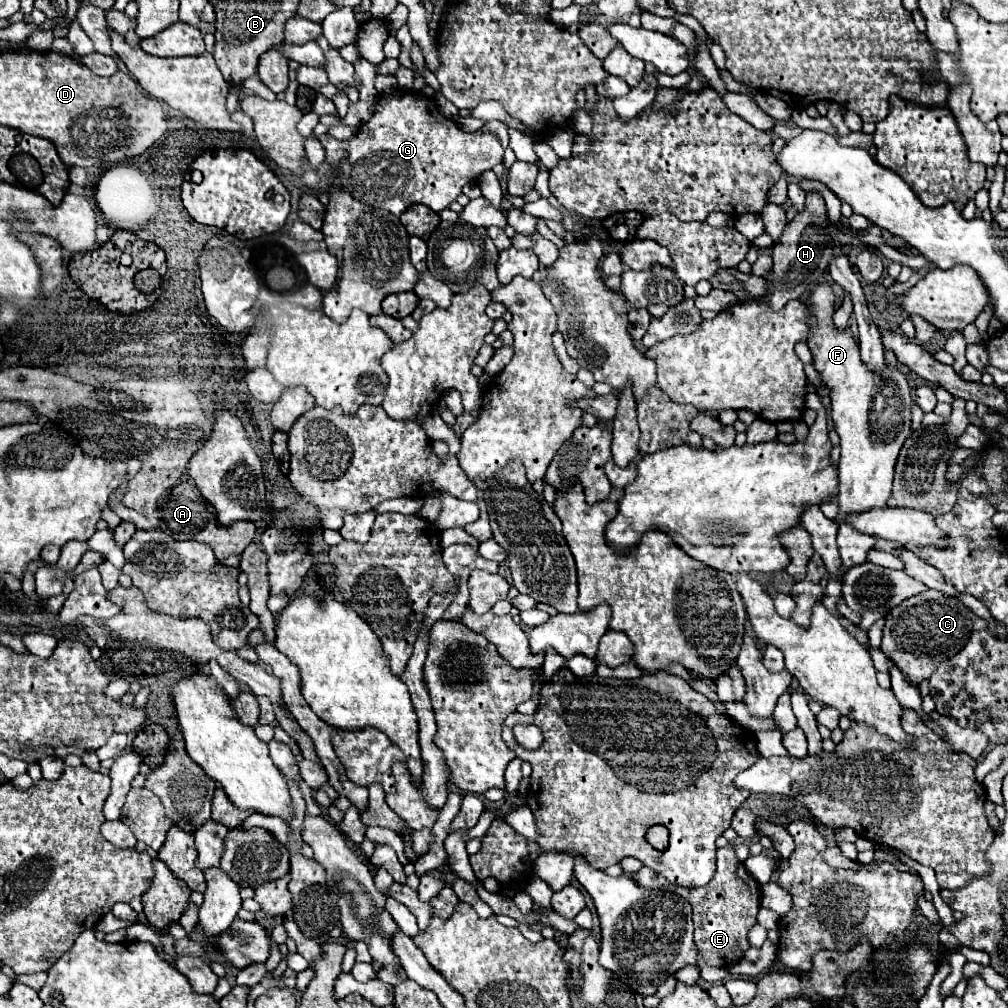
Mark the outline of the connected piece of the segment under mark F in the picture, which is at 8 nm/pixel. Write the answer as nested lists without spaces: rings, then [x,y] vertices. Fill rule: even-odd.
[[[818,286],[812,292],[812,298],[808,302],[814,318],[810,320],[812,324],[812,336],[808,338],[808,346],[814,354],[814,368],[822,374],[824,384],[832,390],[830,400],[832,400],[832,420],[834,428],[840,436],[840,464],[838,464],[838,480],[840,480],[840,492],[838,492],[838,504],[840,512],[862,512],[870,510],[874,506],[886,506],[886,500],[890,498],[892,490],[892,476],[894,476],[894,464],[898,458],[898,452],[904,444],[904,440],[910,436],[910,386],[904,378],[902,372],[898,370],[886,370],[884,378],[880,374],[870,372],[862,360],[860,360],[860,348],[858,340],[848,332],[848,330],[834,330],[832,322],[832,312],[834,312],[834,294],[830,286]]]

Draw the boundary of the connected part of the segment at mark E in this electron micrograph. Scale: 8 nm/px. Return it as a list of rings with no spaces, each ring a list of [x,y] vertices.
[[[732,844],[718,848],[718,868],[714,878],[706,886],[700,886],[700,888],[674,886],[660,874],[652,872],[648,866],[642,866],[636,874],[632,874],[632,878],[644,888],[672,890],[678,896],[682,896],[686,902],[690,902],[694,912],[692,916],[694,942],[706,964],[718,966],[718,968],[730,968],[744,958],[744,952],[750,948],[746,934],[748,934],[748,928],[756,922],[756,914],[760,908],[760,884],[746,872]]]

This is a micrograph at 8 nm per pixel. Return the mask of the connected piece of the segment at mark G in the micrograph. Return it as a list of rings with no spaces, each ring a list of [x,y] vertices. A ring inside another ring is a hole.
[[[410,90],[382,94],[372,118],[358,128],[358,132],[354,134],[352,140],[338,142],[338,140],[330,138],[328,134],[324,134],[320,138],[320,142],[326,150],[324,162],[318,168],[314,168],[306,162],[302,172],[298,174],[298,180],[308,190],[312,190],[316,196],[322,196],[322,194],[330,194],[332,178],[334,178],[334,182],[342,190],[350,192],[356,200],[366,202],[368,206],[384,208],[384,210],[392,212],[394,216],[402,216],[406,212],[406,208],[410,208],[416,202],[426,204],[434,212],[442,212],[444,208],[448,208],[452,202],[458,200],[458,196],[462,194],[462,188],[472,178],[478,178],[480,172],[490,170],[496,164],[500,164],[502,154],[504,154],[504,148],[500,146],[500,140],[494,134],[488,134],[482,130],[462,132],[454,120],[444,118],[438,112],[434,98],[424,98],[418,92],[412,94]]]

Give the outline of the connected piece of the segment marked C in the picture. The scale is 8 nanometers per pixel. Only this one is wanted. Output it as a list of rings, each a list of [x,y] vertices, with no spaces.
[[[932,590],[932,604],[926,594],[916,594],[892,610],[892,620],[888,618],[882,630],[882,652],[896,664],[910,684],[918,686],[922,680],[930,678],[940,662],[958,654],[974,630],[988,630],[988,622],[976,616],[958,598]]]

